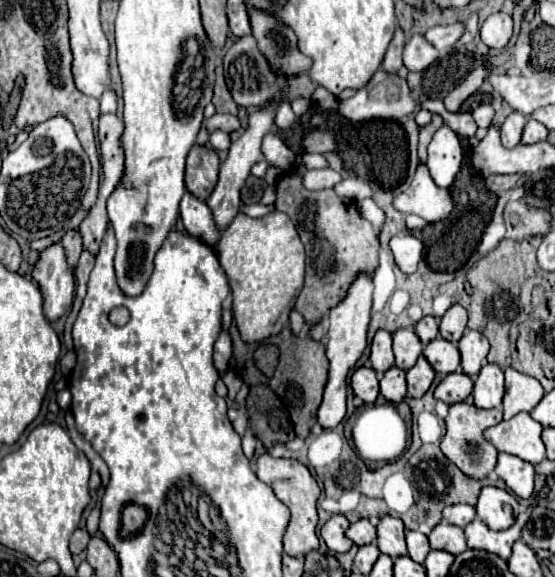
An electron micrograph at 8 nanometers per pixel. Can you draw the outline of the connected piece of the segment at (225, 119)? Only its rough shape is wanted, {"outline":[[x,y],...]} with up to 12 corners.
{"outline":[[219,115],[203,121],[203,129],[231,133],[239,129],[239,119],[233,115]]}

